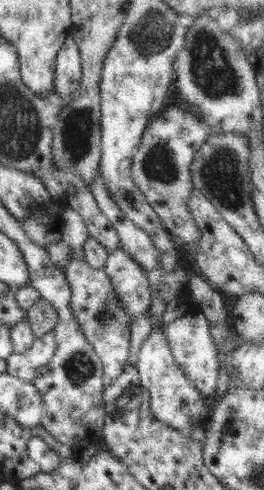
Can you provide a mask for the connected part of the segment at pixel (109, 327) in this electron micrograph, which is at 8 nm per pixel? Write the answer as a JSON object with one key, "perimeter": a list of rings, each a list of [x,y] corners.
{"perimeter":[[[65,207],[60,216],[65,223],[61,240],[70,246],[70,259],[63,267],[66,280],[71,288],[70,306],[85,339],[91,344],[103,363],[103,386],[107,387],[118,381],[129,359],[132,319],[126,315],[104,268],[93,269],[85,261],[83,246],[90,235],[83,218],[69,207]]]}

